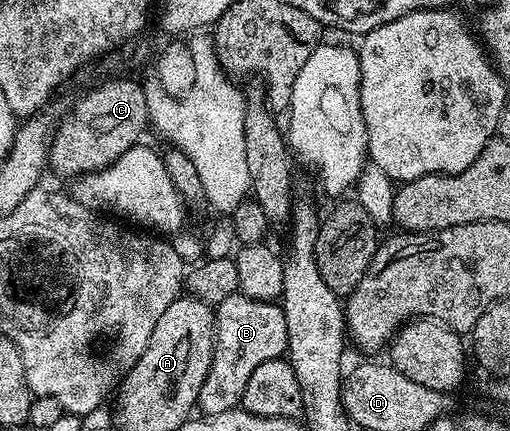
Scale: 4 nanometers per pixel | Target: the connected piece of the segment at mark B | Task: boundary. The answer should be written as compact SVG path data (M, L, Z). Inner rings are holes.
M243 294L225 296L214 308L212 361L206 378L200 387L199 407L205 413L211 414L239 405L246 390L246 382L250 382L250 374L254 369L263 360L283 357L287 351L286 318L284 317L284 309L279 303L270 300L255 300Z

